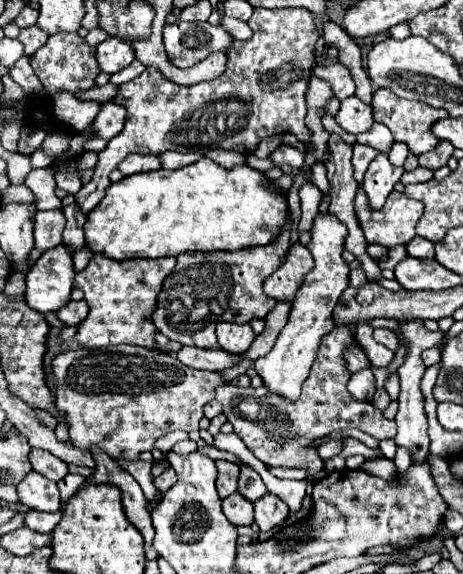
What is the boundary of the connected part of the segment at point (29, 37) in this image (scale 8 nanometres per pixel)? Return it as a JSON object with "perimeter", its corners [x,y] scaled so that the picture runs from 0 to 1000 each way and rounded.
{"perimeter":[[[71,44],[71,47],[45,51],[45,57],[41,57],[37,68],[50,75],[50,92],[67,99],[89,78],[97,78],[97,71],[106,68],[106,61],[97,54],[89,54],[80,44]]]}

